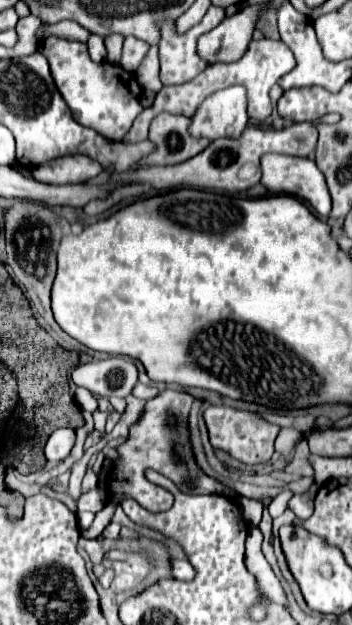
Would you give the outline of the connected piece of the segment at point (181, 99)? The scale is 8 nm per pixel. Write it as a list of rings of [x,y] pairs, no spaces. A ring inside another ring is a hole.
[[[262,38],[262,40],[252,40],[248,50],[244,52],[244,56],[236,62],[230,62],[230,64],[222,64],[222,62],[216,62],[216,64],[210,64],[204,72],[200,72],[194,80],[186,82],[186,84],[180,84],[180,86],[164,86],[156,100],[154,100],[154,106],[150,108],[144,108],[138,118],[134,120],[132,128],[128,130],[128,134],[122,138],[124,144],[136,144],[136,142],[142,142],[146,140],[148,136],[148,126],[150,126],[150,120],[158,114],[158,112],[172,112],[172,114],[184,114],[184,116],[192,116],[194,114],[194,108],[210,94],[210,92],[216,92],[216,90],[222,90],[222,88],[228,88],[230,84],[244,84],[248,88],[248,116],[256,122],[262,122],[270,116],[272,112],[272,102],[270,102],[270,88],[280,80],[280,76],[288,74],[292,68],[294,68],[296,60],[290,52],[290,48],[286,44],[282,44],[280,40],[270,40],[270,38]]]

